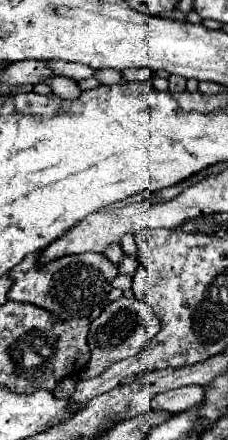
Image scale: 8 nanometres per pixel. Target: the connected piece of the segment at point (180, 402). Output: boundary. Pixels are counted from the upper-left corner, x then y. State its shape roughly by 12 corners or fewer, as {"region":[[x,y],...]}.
{"region":[[187,385],[155,395],[163,411],[187,411],[203,401],[205,389]]}

